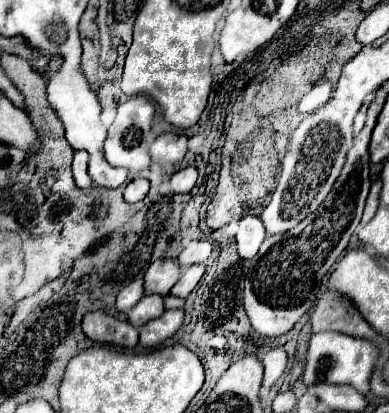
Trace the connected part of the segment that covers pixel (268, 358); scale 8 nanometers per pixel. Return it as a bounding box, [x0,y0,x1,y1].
[262,349,286,385]

